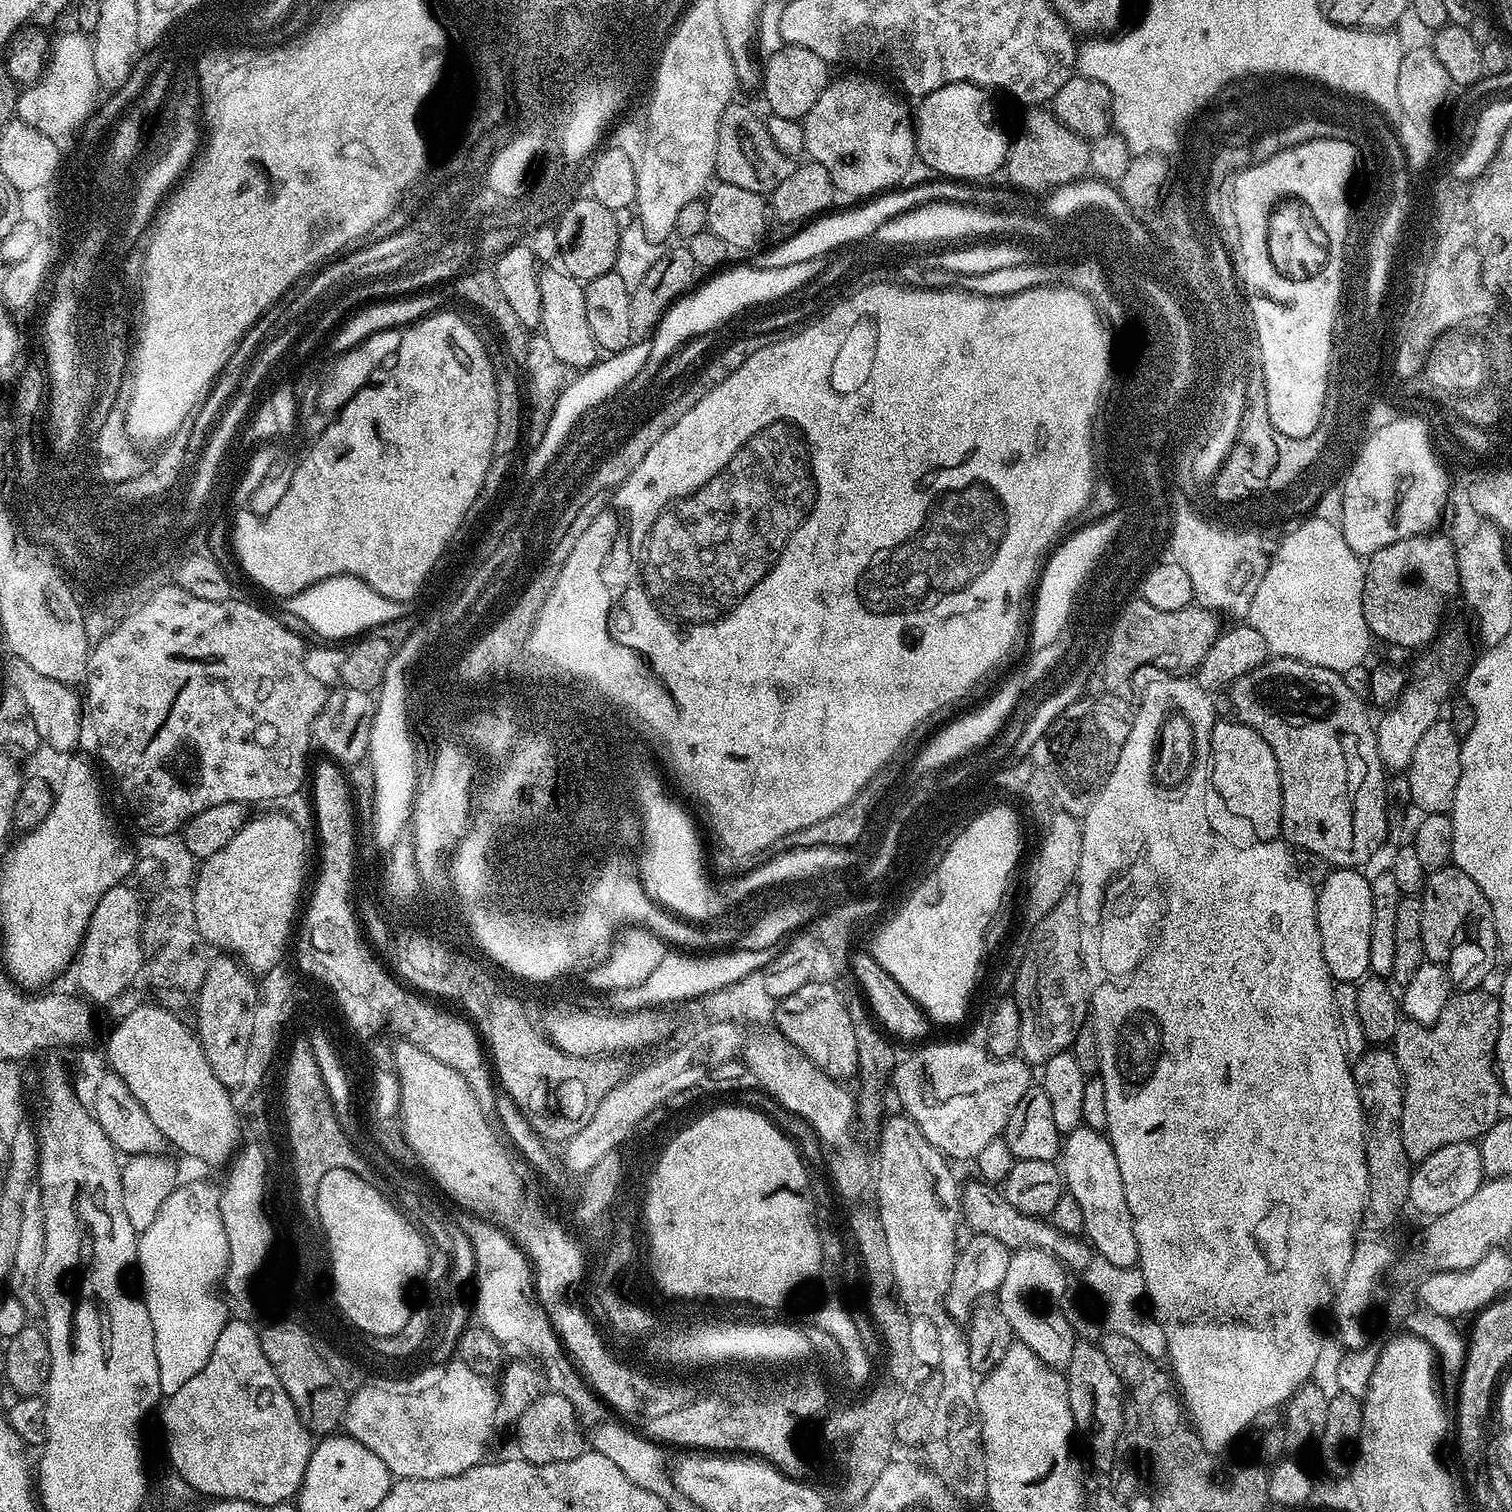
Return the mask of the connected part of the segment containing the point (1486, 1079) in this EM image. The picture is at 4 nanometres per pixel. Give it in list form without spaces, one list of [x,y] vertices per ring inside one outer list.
[[[1460,990],[1449,999],[1438,1022],[1419,1024],[1405,1019],[1396,1031],[1394,1051],[1404,1079],[1404,1105],[1400,1129],[1402,1147],[1414,1162],[1429,1158],[1436,1150],[1451,1143],[1479,1141],[1501,1119],[1502,1089],[1496,1071],[1496,1043],[1500,1033],[1500,1002],[1485,990]]]

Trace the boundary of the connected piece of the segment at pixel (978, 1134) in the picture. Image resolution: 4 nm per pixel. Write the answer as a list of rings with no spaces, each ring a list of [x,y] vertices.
[[[926,1042],[893,1067],[892,1084],[898,1097],[903,1098],[903,1111],[925,1134],[927,1141],[949,1159],[974,1160],[994,1137],[1003,1133],[1014,1106],[1032,1086],[1031,1067],[1021,1057],[991,1057],[987,1049],[974,1042]]]

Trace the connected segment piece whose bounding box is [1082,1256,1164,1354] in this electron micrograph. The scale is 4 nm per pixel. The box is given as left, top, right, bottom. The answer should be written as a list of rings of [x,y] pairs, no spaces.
[[[1096,1256],[1087,1265],[1082,1276],[1083,1279],[1086,1278],[1087,1286],[1098,1296],[1102,1304],[1104,1312],[1102,1324],[1105,1331],[1124,1334],[1149,1354],[1163,1349],[1164,1336],[1160,1332],[1160,1327],[1151,1315],[1145,1312],[1145,1309],[1143,1312],[1140,1308],[1140,1302],[1143,1303],[1146,1290],[1145,1278],[1139,1267],[1116,1266],[1112,1262]]]

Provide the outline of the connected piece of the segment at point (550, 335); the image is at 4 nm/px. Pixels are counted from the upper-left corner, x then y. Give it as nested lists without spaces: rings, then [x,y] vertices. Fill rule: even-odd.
[[[548,266],[540,272],[542,314],[539,331],[549,339],[554,354],[566,362],[569,369],[585,370],[598,360],[598,349],[594,334],[590,334],[590,318],[586,318],[584,284],[565,272],[563,267]]]

